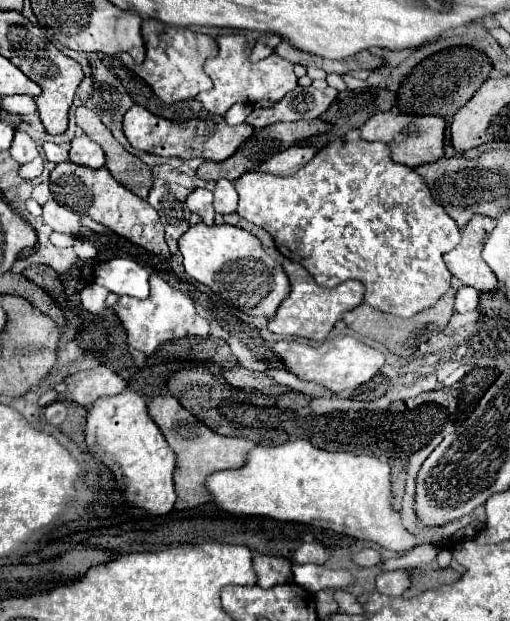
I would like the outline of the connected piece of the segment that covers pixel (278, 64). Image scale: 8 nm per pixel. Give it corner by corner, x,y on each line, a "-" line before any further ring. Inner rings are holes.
219,35
217,37
219,55
205,61
205,73
213,81
213,89
197,95
201,105
215,115
225,115
225,111
235,103
257,103
257,101
281,101
285,93
297,87
297,77
293,73
293,63
275,53
263,61
251,63
249,53
253,49
253,39
245,35

